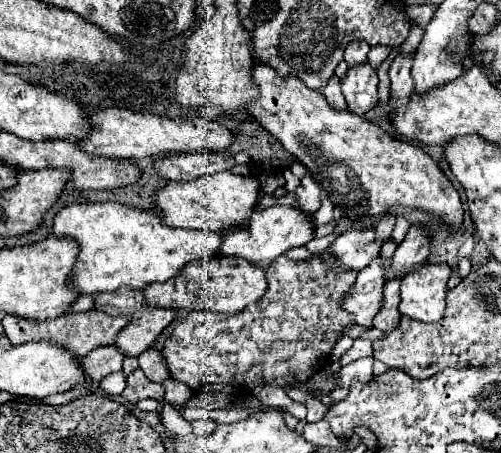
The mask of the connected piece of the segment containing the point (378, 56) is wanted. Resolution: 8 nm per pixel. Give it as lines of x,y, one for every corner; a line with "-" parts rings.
378,45
378,47
370,47
368,63
370,63
370,65
374,65
374,69
378,69
378,67
380,67
380,63
388,57
388,53
390,53
390,47
382,47
382,45

